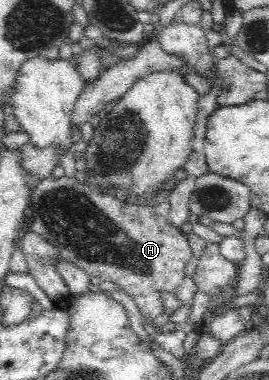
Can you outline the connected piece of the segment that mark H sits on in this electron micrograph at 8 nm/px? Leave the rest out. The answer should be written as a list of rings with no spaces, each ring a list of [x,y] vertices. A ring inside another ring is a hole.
[[[52,176],[31,191],[29,204],[27,229],[46,239],[61,257],[81,267],[89,276],[116,284],[138,306],[143,323],[144,320],[152,323],[163,315],[165,306],[162,293],[176,293],[180,281],[186,277],[184,269],[193,255],[187,235],[168,220],[171,212],[168,201],[158,207],[138,208],[119,198],[93,192],[77,182],[75,177]]]

